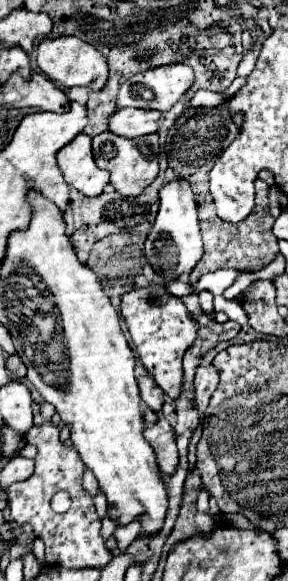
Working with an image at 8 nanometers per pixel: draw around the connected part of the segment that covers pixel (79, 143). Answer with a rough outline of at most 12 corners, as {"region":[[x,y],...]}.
{"region":[[76,135],[58,151],[72,189],[94,197],[108,185],[96,167],[90,141]]}

